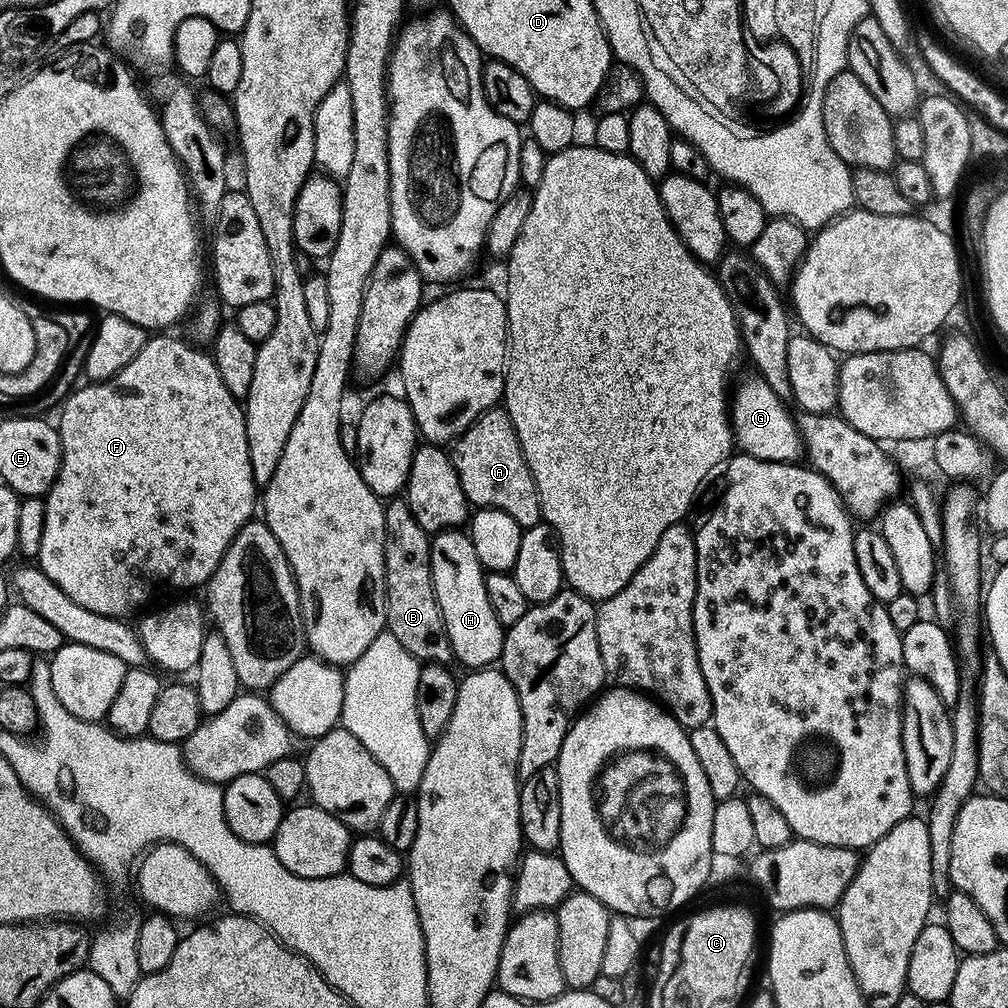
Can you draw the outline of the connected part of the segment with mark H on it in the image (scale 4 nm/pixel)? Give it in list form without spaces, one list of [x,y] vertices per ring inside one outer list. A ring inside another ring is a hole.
[[[464,530],[437,532],[431,537],[430,543],[432,585],[455,663],[465,664],[468,670],[495,665],[502,654],[506,628],[495,617],[494,608],[490,604],[486,572],[480,567],[471,535]]]

